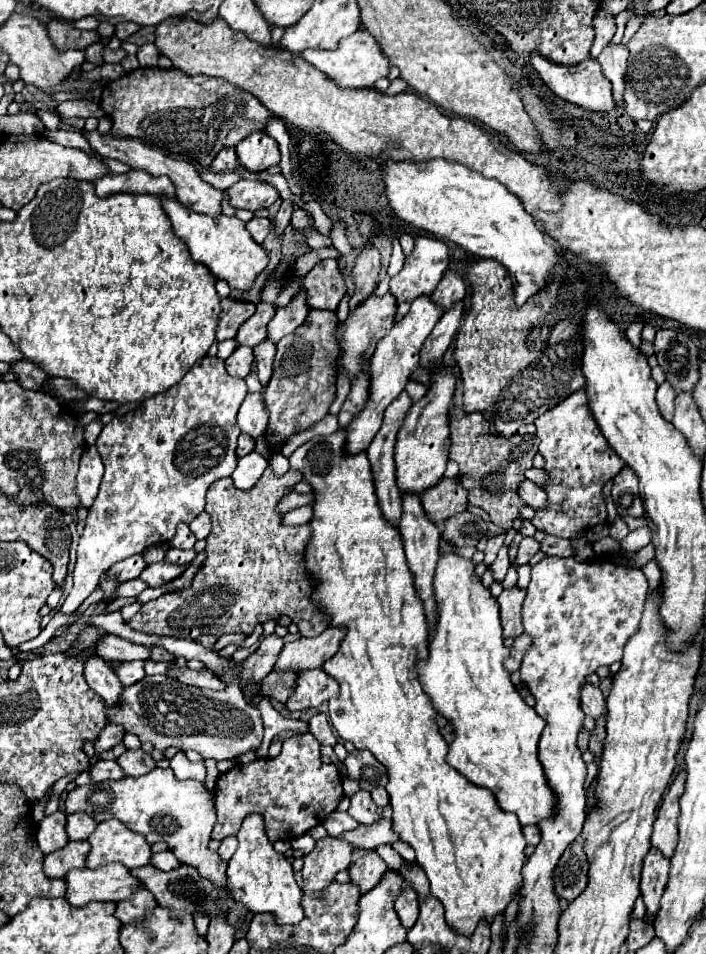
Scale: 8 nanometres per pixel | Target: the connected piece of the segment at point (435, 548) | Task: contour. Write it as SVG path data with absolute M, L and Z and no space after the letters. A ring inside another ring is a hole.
M403 493L403 517L401 517L401 523L399 523L399 531L401 531L401 539L405 541L405 557L407 557L409 571L413 573L413 579L415 579L417 595L423 601L423 609L425 609L427 625L429 625L429 637L433 637L433 573L435 573L435 567L437 567L441 533L439 533L437 525L433 525L429 521L429 517L423 511L421 501L419 501L417 495Z

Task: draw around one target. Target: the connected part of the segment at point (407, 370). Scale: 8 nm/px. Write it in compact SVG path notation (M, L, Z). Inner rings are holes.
M427 295L417 297L411 303L409 313L399 323L395 323L395 327L389 331L389 335L385 335L377 343L377 349L371 359L371 377L369 377L371 385L369 385L367 401L365 401L363 409L343 427L345 429L345 447L343 449L347 455L363 453L369 447L369 441L373 441L377 429L381 427L383 411L393 401L393 397L397 397L405 389L409 375L419 367L419 351L421 351L427 335L433 331L433 327L441 319L441 311L443 309L439 305L435 305Z

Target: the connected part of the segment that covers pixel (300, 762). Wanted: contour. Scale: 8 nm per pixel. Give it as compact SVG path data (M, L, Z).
M311 733L293 735L283 743L281 755L275 759L255 759L249 765L235 765L231 771L219 775L215 787L215 813L217 823L213 827L213 839L221 841L229 835L237 835L245 815L259 813L265 819L267 837L275 841L293 841L323 823L323 819L337 809L343 787L341 775L335 765L321 761L321 743Z

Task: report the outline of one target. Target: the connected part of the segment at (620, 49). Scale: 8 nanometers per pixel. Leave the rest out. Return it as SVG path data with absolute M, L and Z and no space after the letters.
M615 45L615 47L605 47L603 53L597 57L603 75L611 81L613 87L613 99L615 105L623 105L623 93L625 93L625 69L627 69L627 47L625 45Z

